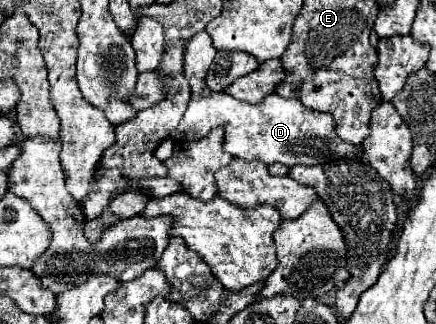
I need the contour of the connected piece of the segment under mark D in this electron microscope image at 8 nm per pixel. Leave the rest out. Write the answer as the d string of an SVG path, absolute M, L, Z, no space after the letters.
M206 31L194 35L186 45L184 77L190 83L192 95L178 129L172 133L172 139L182 137L186 141L198 141L206 137L206 133L210 133L212 127L224 125L226 127L224 151L246 161L260 159L260 161L266 161L268 165L284 163L288 167L294 167L294 165L316 165L326 161L332 155L358 157L358 159L362 157L362 151L358 145L350 145L338 137L334 129L334 117L330 117L328 113L306 109L300 101L284 99L284 97L278 97L276 93L266 97L266 101L262 103L250 105L230 97L228 93L210 91L204 79L214 55L216 55L216 49Z

